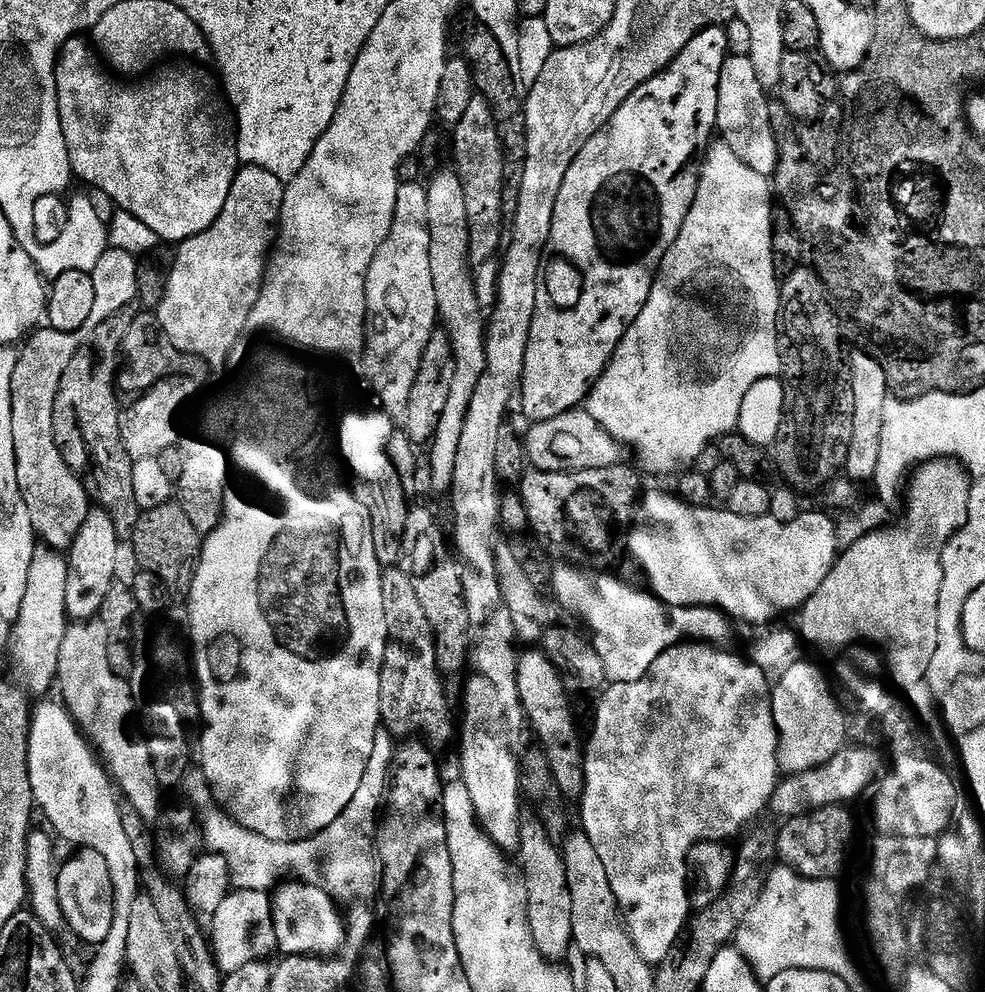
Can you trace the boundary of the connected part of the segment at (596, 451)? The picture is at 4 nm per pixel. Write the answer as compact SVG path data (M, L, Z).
M583 407L571 408L558 414L558 418L537 420L523 433L524 454L529 465L537 473L562 473L582 470L602 470L606 466L621 463L621 445L609 436L606 429L598 426Z

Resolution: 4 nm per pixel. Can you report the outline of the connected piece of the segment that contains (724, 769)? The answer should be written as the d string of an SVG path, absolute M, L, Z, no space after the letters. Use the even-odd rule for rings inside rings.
M685 642L683 644L673 644L664 652L660 653L659 658L648 668L648 672L642 678L638 678L638 682L630 682L629 684L612 684L603 689L602 695L599 697L600 705L596 708L596 721L592 724L592 737L587 737L586 747L584 748L584 792L578 797L580 804L580 824L585 836L590 838L590 842L594 842L594 851L598 854L599 861L602 862L602 870L606 870L606 878L610 882L610 890L616 899L616 907L618 915L624 925L624 929L628 932L628 936L632 940L634 950L638 950L638 954L645 962L653 966L658 966L666 958L666 954L670 954L670 950L674 946L674 942L679 938L680 933L684 931L690 919L690 901L688 899L688 855L694 846L699 844L714 844L717 842L728 842L731 836L736 836L760 811L767 809L771 802L771 798L776 792L778 783L778 765L776 762L776 751L778 750L778 734L774 726L772 718L772 697L770 695L769 685L765 678L761 675L759 669L749 663L747 659L738 656L731 656L728 652L720 652L719 647L709 646L706 644L698 644L695 642Z

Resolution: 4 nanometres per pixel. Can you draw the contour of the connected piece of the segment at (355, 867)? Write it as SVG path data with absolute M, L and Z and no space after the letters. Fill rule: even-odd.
M365 778L358 794L354 794L354 802L342 810L338 818L316 836L298 842L270 842L270 838L262 838L262 834L254 834L254 830L246 830L233 816L228 815L219 804L208 802L204 809L199 809L200 826L204 830L204 843L215 855L226 858L226 866L230 866L232 888L242 890L258 890L271 893L281 882L300 880L310 886L318 886L318 890L326 890L333 900L344 906L367 901L368 896L377 895L382 884L382 869L378 855L378 813L382 808L383 794L387 791L387 779L372 780Z

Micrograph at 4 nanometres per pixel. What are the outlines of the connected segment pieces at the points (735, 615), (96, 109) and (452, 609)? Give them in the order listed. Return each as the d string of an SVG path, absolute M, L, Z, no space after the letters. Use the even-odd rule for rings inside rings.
M668 492L643 497L638 512L641 517L648 516L648 528L634 528L626 541L626 552L640 563L645 578L652 583L651 595L672 608L716 608L733 621L768 626L775 616L803 608L836 562L836 524L820 512L804 512L793 520L775 520L772 514L742 518L720 506L695 508Z
M73 38L60 47L56 58L56 74L54 77L56 113L60 119L60 133L66 144L68 161L72 167L73 177L77 181L80 179L82 183L89 184L92 188L97 188L102 195L109 196L116 203L115 207L119 211L134 214L134 218L138 218L138 222L144 222L150 230L154 230L154 234L161 241L173 240L173 242L179 242L187 240L195 232L208 228L217 213L220 212L221 206L224 204L224 198L232 185L232 178L238 171L238 157L233 141L230 139L230 128L229 125L228 128L224 125L226 100L218 87L217 81L215 84L212 81L211 74L200 69L203 67L188 66L192 68L180 68L177 70L176 76L180 80L176 80L174 73L164 72L161 74L160 80L141 79L139 82L121 82L115 75L105 71L97 53L94 51L93 45L87 39L84 39L85 41L80 39L84 38Z
M409 507L408 517L404 523L403 532L400 535L400 559L398 567L402 574L414 586L414 594L418 594L418 603L422 605L422 610L432 627L432 639L436 641L436 665L445 677L451 678L465 671L468 653L470 651L470 629L468 626L468 615L464 605L464 597L460 590L460 566L454 559L450 551L449 541L446 534L436 525L436 520L432 517L432 512L428 508Z

